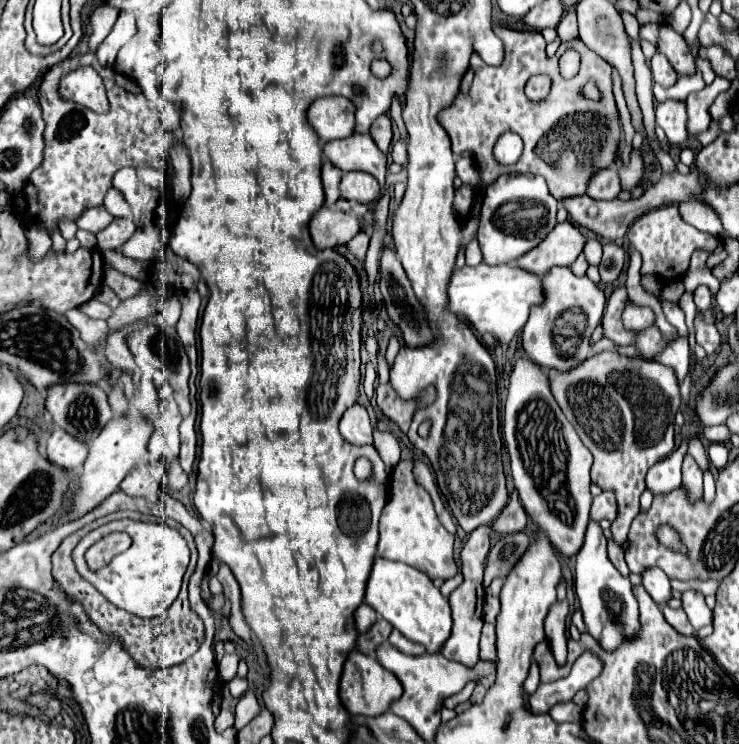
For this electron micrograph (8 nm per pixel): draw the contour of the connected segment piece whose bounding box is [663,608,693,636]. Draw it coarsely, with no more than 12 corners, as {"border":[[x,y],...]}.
{"border":[[663,608],[665,620],[681,634],[693,636],[683,610]]}

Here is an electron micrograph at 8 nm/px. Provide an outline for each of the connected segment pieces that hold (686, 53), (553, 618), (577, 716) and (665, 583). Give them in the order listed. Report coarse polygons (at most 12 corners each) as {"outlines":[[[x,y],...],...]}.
{"outlines":[[[659,28],[657,50],[677,70],[693,74],[695,58],[683,36]],[[567,600],[555,602],[545,620],[545,636],[551,646],[565,640]],[[575,702],[549,710],[555,722],[581,722],[583,708]],[[659,568],[643,570],[643,588],[657,604],[671,596],[669,578]]]}

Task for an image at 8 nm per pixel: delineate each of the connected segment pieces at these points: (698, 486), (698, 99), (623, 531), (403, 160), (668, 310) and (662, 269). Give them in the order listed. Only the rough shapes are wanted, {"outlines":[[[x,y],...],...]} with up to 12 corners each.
{"outlines":[[[691,454],[683,460],[683,486],[703,496],[701,468]],[[707,86],[689,94],[689,134],[709,128],[709,106],[721,90]],[[601,352],[551,392],[593,452],[591,480],[619,510],[623,544],[647,470],[667,458],[675,370]],[[395,142],[391,158],[395,164],[407,164],[407,144]],[[663,302],[667,322],[677,334],[689,338],[685,312],[673,302]],[[675,206],[635,220],[641,276],[681,280],[695,250],[723,242],[687,226]]]}

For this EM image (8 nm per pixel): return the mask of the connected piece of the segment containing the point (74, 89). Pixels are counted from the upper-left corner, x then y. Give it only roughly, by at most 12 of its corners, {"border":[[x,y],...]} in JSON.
{"border":[[91,66],[63,76],[59,96],[95,114],[109,110],[101,76]]}

